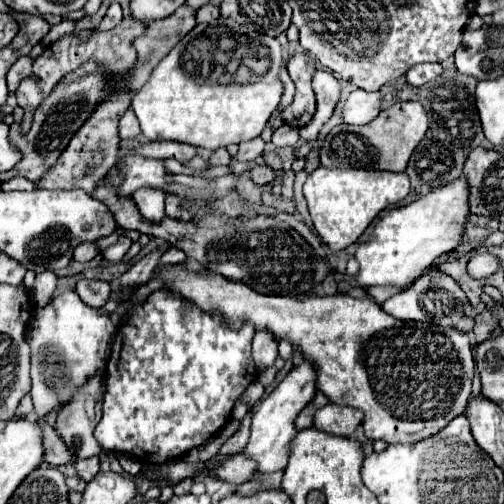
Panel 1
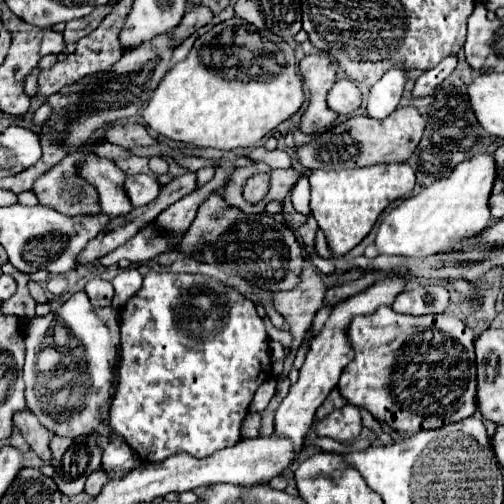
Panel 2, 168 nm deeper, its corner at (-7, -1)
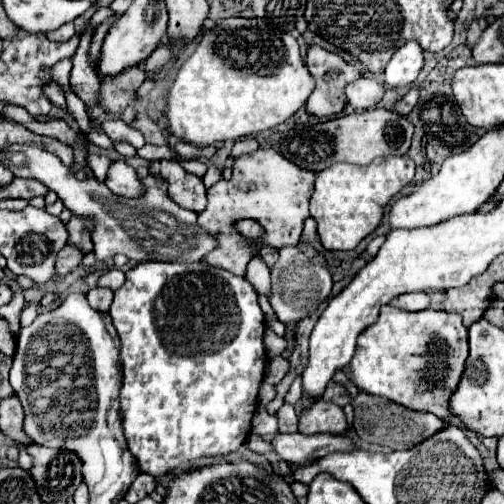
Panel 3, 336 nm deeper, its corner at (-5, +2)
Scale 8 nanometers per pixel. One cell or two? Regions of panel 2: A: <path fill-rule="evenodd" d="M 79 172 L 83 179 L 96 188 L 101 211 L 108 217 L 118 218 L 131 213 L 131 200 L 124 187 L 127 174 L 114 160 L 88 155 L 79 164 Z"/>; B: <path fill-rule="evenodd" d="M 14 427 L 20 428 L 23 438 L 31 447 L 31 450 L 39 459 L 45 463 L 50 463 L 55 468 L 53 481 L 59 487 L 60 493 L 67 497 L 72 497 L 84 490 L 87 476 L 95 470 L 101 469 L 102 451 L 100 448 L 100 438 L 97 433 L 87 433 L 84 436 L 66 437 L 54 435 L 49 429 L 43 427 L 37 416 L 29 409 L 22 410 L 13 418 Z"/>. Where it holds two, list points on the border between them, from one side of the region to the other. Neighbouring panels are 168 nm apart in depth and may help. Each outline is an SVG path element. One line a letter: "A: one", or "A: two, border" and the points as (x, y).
A: one
B: two, border (53, 434), (48, 444), (51, 453), (50, 462)

